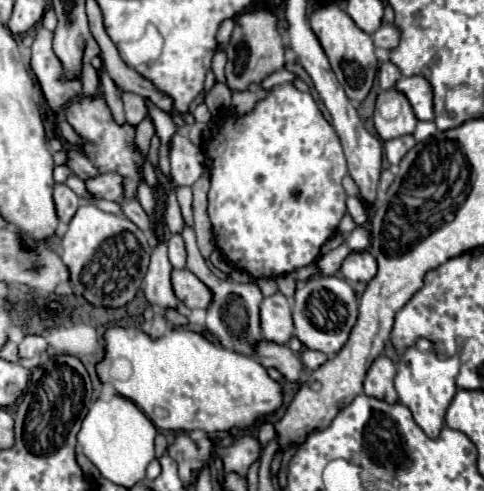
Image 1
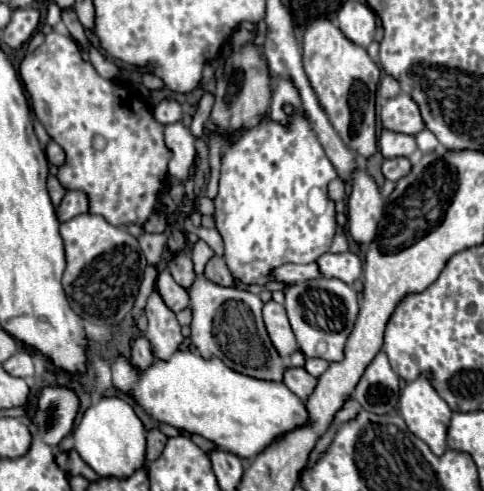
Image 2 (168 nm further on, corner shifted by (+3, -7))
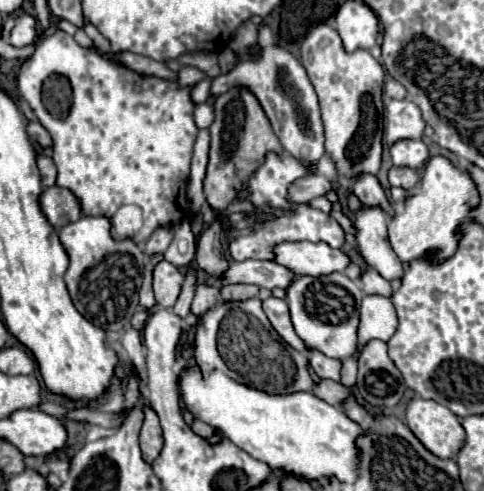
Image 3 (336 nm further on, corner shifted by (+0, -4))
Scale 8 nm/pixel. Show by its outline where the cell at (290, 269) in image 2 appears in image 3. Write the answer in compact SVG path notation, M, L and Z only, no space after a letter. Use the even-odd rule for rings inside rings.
M244 260L242 264L230 262L230 268L224 272L220 280L214 280L214 286L220 284L236 284L236 282L246 282L246 284L256 284L262 288L286 288L294 280L294 272L278 262L268 262L268 260Z

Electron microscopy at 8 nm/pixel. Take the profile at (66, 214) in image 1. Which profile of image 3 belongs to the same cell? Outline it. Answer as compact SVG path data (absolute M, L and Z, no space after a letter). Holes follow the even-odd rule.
M38 156L38 168L40 168L40 176L42 176L42 186L54 186L56 184L56 166L52 162L52 158L48 156Z

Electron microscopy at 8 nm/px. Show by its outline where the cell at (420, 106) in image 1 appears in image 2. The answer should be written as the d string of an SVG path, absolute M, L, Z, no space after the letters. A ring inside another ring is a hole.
M399 93L383 105L381 121L385 129L405 135L417 135L421 129L425 129L417 103L405 93Z

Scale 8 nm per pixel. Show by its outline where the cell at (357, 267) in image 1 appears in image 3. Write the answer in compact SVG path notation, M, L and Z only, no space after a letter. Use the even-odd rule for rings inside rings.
M298 242L298 244L278 244L274 248L276 262L286 264L286 268L294 268L298 274L324 276L332 272L344 272L350 264L348 254L342 250L334 250L322 242Z

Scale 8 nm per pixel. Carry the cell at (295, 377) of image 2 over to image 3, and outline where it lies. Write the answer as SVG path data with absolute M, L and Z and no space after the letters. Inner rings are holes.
M320 380L318 384L314 384L314 390L312 390L314 396L322 398L324 402L332 404L332 406L340 406L346 398L346 388L340 384L340 382L334 382L334 380Z

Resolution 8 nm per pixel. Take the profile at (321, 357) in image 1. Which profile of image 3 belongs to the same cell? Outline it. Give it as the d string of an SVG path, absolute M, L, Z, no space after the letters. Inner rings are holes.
M310 350L308 360L310 360L310 366L314 368L314 372L320 378L330 378L330 380L336 380L336 382L340 380L340 360L328 358L318 350Z

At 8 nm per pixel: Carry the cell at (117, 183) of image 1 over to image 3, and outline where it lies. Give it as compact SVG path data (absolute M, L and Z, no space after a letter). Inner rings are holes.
M54 186L54 188L44 188L42 192L42 210L46 212L46 218L54 228L62 228L82 216L82 206L80 200L66 188Z

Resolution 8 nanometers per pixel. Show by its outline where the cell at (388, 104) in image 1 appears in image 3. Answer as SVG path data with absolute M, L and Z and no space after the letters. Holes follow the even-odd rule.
M398 140L390 146L394 166L408 166L420 170L428 160L428 148L422 140Z

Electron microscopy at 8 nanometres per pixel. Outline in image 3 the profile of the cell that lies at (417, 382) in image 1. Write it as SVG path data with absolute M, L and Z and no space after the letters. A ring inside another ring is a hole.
M414 396L406 408L406 424L438 458L454 458L462 448L462 424L446 406Z

